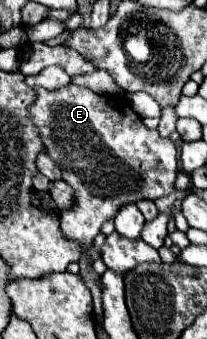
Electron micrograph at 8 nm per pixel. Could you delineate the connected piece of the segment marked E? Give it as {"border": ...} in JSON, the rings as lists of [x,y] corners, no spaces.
{"border":[[[67,84],[63,90],[35,88],[35,100],[29,106],[31,122],[37,126],[45,152],[61,168],[63,180],[75,190],[71,208],[59,214],[61,232],[67,240],[81,244],[83,258],[79,260],[79,276],[93,296],[95,320],[103,320],[99,274],[91,266],[91,242],[101,232],[107,220],[125,204],[141,200],[157,200],[175,192],[179,172],[179,154],[171,138],[147,130],[143,120],[123,100],[99,96],[91,88]]]}

